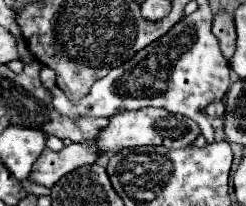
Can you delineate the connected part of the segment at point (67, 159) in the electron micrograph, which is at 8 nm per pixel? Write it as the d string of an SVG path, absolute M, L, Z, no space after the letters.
M71 143L69 147L63 147L59 153L45 149L33 163L29 179L33 183L39 183L51 189L63 175L67 175L69 171L81 165L95 163L97 157L99 153L93 153L89 145L81 145L81 143Z

